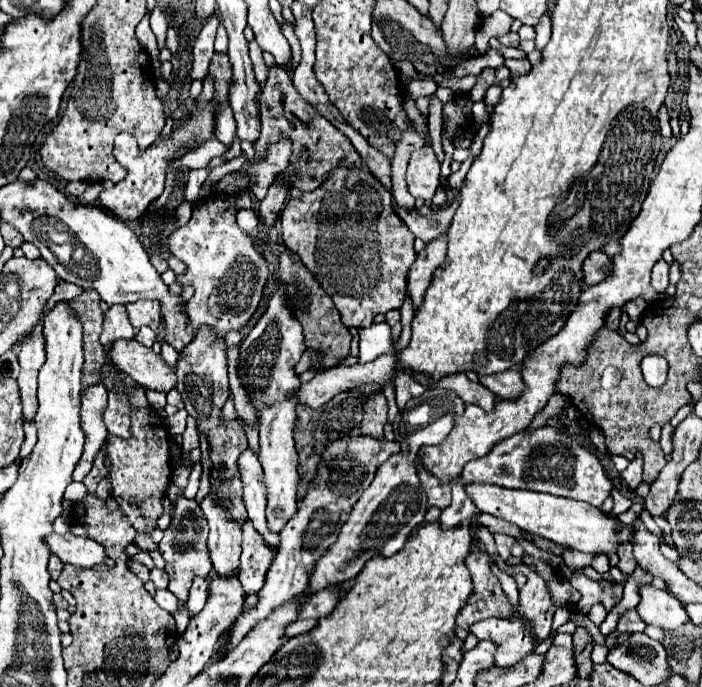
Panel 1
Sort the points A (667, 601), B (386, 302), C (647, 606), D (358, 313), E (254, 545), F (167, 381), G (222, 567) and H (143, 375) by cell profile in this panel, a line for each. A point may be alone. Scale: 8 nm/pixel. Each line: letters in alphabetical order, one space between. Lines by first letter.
A C
B D
E
F H
G

